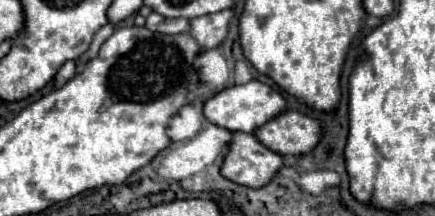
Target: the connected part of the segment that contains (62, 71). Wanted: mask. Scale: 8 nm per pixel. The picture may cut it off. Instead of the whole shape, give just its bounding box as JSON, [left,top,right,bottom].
[55,60,75,88]

